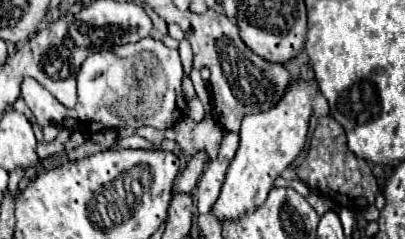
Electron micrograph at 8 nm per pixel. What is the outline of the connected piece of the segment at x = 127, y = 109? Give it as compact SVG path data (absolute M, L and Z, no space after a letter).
M145 38L137 44L113 46L97 54L87 56L77 74L77 106L65 108L59 100L49 94L37 80L25 78L21 82L21 98L31 108L37 124L65 126L83 134L95 134L107 128L141 128L153 126L157 130L171 128L179 118L185 116L187 102L181 92L183 66L179 52L167 48L161 40Z

